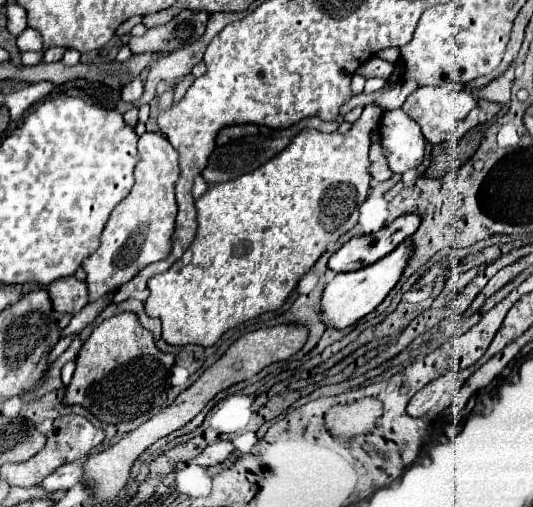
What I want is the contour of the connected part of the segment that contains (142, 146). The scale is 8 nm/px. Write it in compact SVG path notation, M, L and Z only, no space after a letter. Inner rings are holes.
M145 132L139 138L139 164L135 166L135 184L125 200L121 200L101 234L101 244L95 254L83 260L87 272L89 300L99 300L105 292L117 290L121 284L131 280L143 266L157 262L171 250L171 232L175 230L177 202L175 202L175 180L179 176L179 160L175 148L163 134ZM143 234L143 242L139 242ZM131 248L137 248L135 250Z

